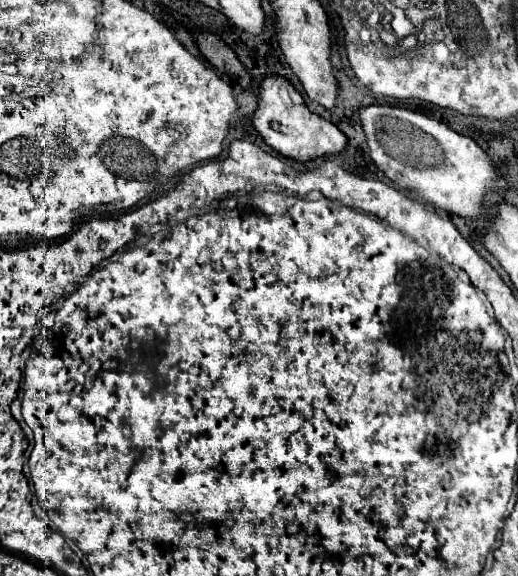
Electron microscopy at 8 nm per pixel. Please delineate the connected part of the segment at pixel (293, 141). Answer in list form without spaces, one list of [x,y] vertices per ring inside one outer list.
[[[268,75],[260,87],[254,127],[270,147],[274,147],[284,157],[300,163],[308,163],[324,155],[338,155],[348,145],[346,135],[336,125],[312,113],[302,101],[302,95],[290,85],[290,81],[278,75]]]

